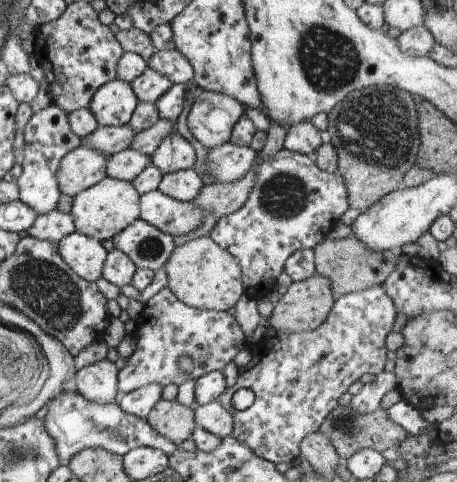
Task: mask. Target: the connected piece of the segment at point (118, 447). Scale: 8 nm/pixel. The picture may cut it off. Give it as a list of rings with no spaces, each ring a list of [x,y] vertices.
[[[62,392],[49,402],[48,408],[44,417],[45,429],[55,441],[55,449],[61,465],[69,466],[71,457],[86,448],[102,448],[110,453],[125,456],[129,451],[145,446],[159,449],[168,457],[171,457],[178,448],[173,441],[156,433],[146,419],[125,413],[118,400],[101,405],[88,401],[78,392]]]

